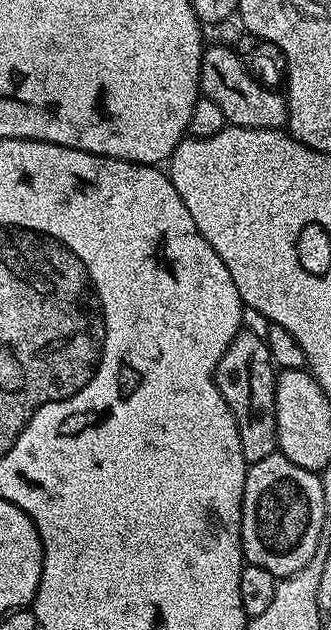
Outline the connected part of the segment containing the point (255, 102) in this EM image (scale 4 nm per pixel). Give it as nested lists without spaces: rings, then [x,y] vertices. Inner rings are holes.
[[[206,45],[199,68],[201,94],[207,100],[215,100],[223,111],[226,123],[231,126],[255,128],[256,130],[280,130],[289,121],[289,104],[277,95],[276,89],[256,82],[246,68],[240,53],[229,46]]]

